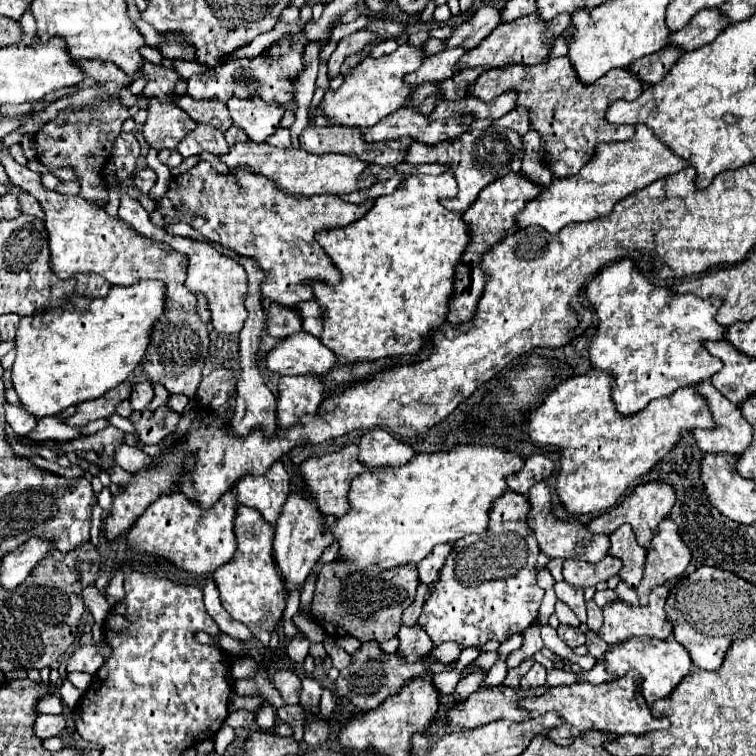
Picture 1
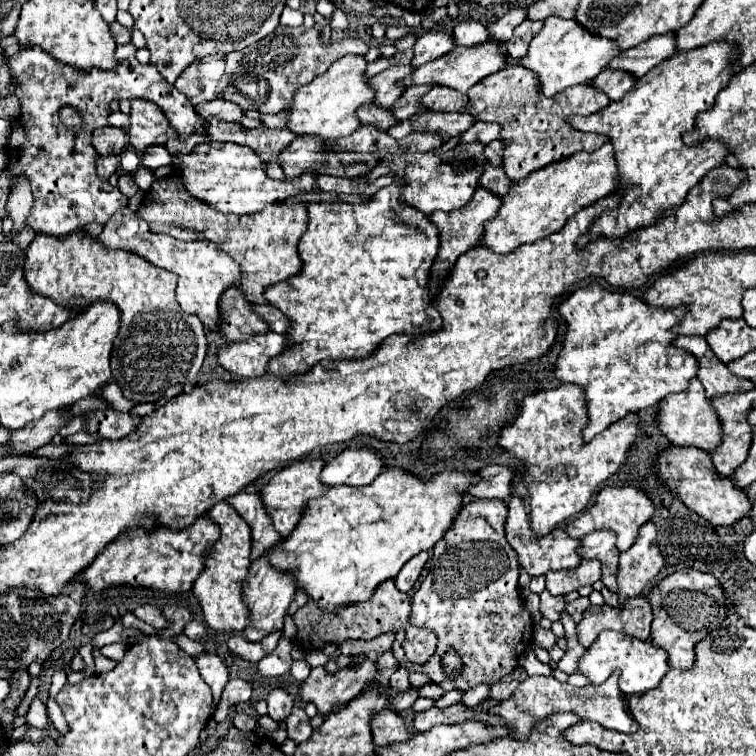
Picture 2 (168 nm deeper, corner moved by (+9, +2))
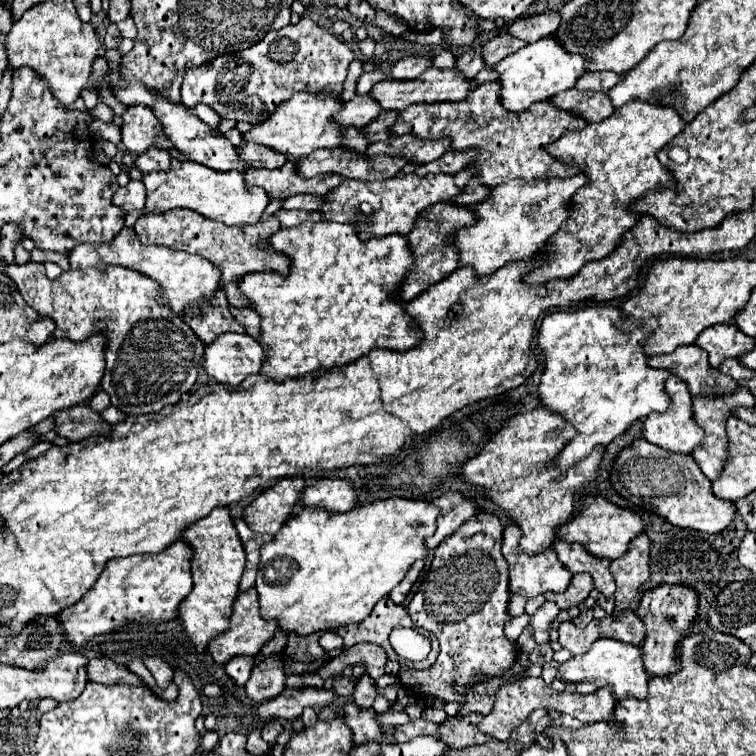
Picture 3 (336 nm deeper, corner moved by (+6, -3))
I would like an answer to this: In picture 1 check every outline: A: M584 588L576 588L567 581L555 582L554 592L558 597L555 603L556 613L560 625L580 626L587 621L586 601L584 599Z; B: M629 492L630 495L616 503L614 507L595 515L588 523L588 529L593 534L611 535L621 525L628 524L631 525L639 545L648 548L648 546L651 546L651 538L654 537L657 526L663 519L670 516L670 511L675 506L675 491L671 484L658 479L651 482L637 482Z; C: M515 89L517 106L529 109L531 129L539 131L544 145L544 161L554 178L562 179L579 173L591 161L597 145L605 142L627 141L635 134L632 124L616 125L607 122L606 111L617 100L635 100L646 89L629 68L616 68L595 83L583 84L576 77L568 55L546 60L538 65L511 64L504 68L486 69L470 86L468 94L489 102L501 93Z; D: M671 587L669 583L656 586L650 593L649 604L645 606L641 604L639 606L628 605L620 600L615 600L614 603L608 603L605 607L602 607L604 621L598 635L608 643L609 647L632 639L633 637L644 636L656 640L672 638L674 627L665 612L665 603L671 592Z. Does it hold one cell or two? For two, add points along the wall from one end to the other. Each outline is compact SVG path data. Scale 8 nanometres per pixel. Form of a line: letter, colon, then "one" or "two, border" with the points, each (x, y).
A: two, border (558, 599), (575, 614), (580, 622)
B: one
C: one
D: one

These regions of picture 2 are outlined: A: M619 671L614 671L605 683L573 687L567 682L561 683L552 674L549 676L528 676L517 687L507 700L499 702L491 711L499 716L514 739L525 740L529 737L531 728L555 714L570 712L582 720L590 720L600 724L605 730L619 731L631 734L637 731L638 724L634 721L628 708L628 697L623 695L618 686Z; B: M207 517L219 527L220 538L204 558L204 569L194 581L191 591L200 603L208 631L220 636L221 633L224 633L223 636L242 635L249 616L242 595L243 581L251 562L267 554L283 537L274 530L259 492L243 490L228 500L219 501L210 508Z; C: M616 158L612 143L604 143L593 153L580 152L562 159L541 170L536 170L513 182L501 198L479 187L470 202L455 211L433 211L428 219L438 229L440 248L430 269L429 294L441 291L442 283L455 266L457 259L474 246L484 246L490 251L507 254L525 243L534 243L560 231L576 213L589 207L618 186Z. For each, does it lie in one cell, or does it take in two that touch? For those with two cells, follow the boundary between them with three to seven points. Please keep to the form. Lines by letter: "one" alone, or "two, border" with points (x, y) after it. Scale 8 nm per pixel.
A: one
B: two, border (227, 500), (226, 502), (249, 526), (251, 539), (249, 559), (251, 561)
C: two, border (501, 198), (497, 212), (482, 225), (479, 243)

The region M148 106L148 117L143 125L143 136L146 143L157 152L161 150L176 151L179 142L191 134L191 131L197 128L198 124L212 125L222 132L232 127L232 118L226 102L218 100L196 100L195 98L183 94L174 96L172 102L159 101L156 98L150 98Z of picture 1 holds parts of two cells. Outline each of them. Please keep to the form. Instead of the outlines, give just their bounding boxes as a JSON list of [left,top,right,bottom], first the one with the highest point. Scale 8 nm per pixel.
[[172,94,232,132],[142,99,197,152]]

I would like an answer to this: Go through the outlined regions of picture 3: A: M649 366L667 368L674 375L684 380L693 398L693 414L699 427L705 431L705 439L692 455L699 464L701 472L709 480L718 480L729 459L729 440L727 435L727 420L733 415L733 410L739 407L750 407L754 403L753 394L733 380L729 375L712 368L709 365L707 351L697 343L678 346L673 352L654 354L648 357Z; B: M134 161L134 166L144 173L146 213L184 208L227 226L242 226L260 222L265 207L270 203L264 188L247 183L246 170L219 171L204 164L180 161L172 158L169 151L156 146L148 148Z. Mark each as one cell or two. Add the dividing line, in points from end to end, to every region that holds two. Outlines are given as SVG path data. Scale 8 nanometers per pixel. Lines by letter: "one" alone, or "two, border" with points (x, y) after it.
A: two, border (739, 387), (732, 394), (718, 395), (715, 398), (694, 397)
B: two, border (172, 158), (166, 171), (151, 171), (144, 174)

